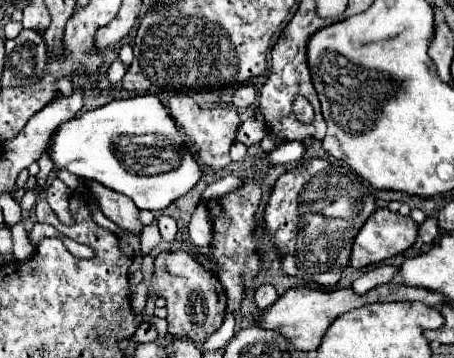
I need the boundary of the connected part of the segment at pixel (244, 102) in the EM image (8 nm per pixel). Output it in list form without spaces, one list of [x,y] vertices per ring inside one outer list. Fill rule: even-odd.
[[[244,84],[244,86],[240,86],[240,88],[234,92],[232,104],[234,104],[236,108],[248,108],[254,104],[257,95],[258,90],[256,90],[252,84]]]

